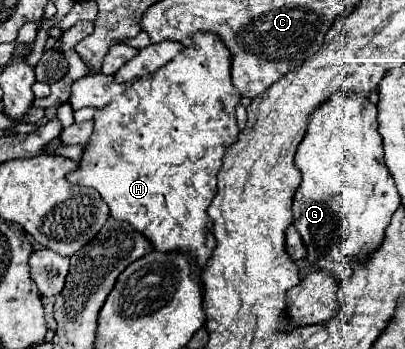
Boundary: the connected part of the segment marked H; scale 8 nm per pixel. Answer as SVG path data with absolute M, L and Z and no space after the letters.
M196 33L194 47L182 49L170 63L154 75L130 83L110 105L94 117L94 133L86 143L86 153L80 167L70 173L70 181L96 189L110 207L110 215L130 223L142 233L160 253L186 253L192 265L190 277L200 283L208 259L216 247L213 222L208 217L208 205L216 195L216 173L222 167L222 157L240 129L234 107L240 93L230 81L230 51L212 33Z

